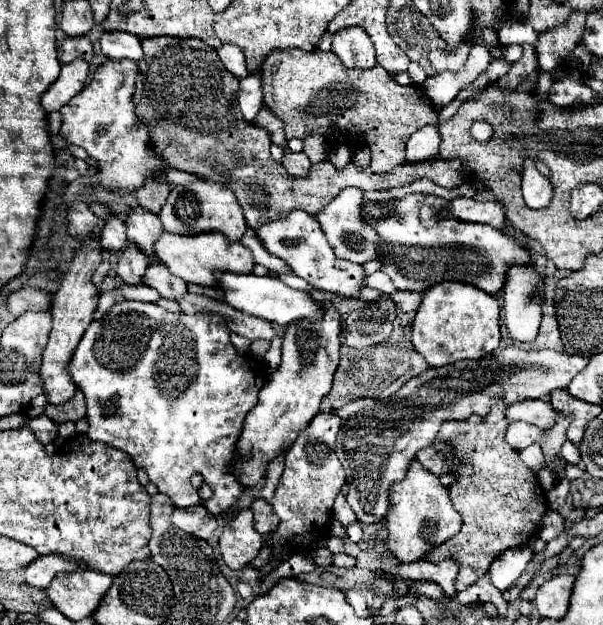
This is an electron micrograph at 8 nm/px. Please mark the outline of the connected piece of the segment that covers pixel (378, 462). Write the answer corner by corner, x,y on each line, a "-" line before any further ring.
506,347
476,361
430,367
410,379
392,397
358,399
338,409
344,435
338,437
336,455
346,469
346,481
350,485
346,499
358,521
370,525
386,517
390,485
406,475
410,461
422,447
432,445
442,421
466,419
472,413
484,417
494,397
502,397
506,405
520,399
542,399
554,389
566,389
582,369
586,369
584,357
550,349
520,351

